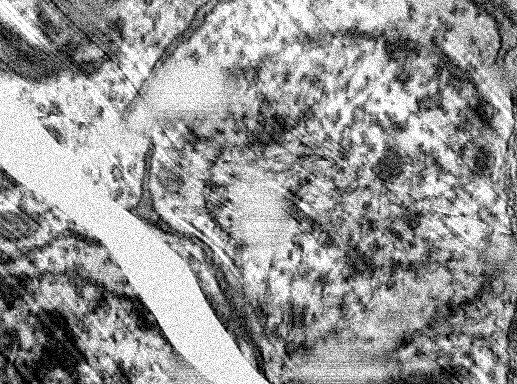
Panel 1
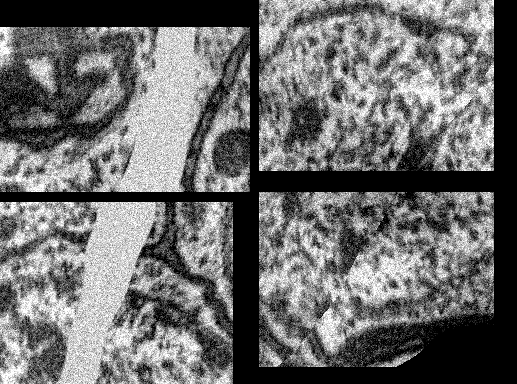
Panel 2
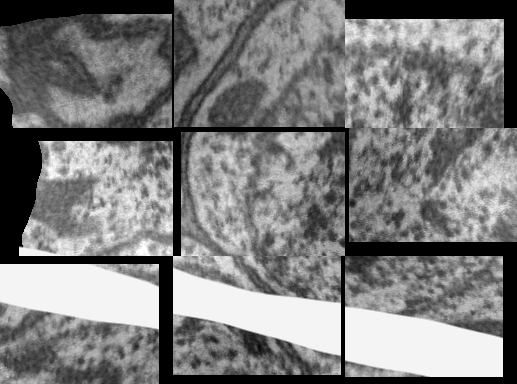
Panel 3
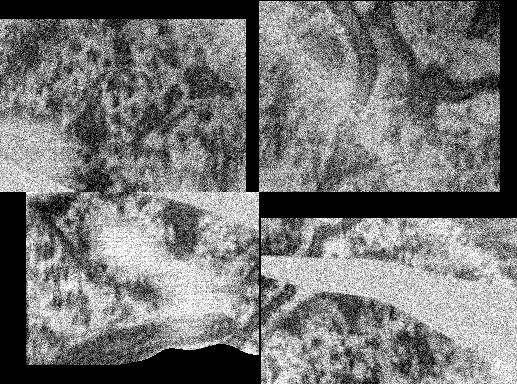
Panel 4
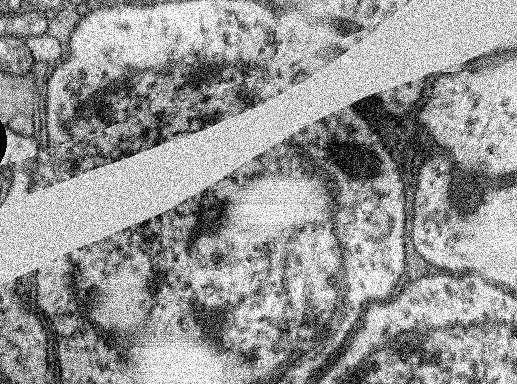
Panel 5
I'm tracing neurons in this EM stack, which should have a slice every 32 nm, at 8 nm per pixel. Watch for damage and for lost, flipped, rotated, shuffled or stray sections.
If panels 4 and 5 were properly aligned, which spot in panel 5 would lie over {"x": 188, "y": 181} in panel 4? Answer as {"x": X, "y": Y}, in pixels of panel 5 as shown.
{"x": 244, "y": 273}

